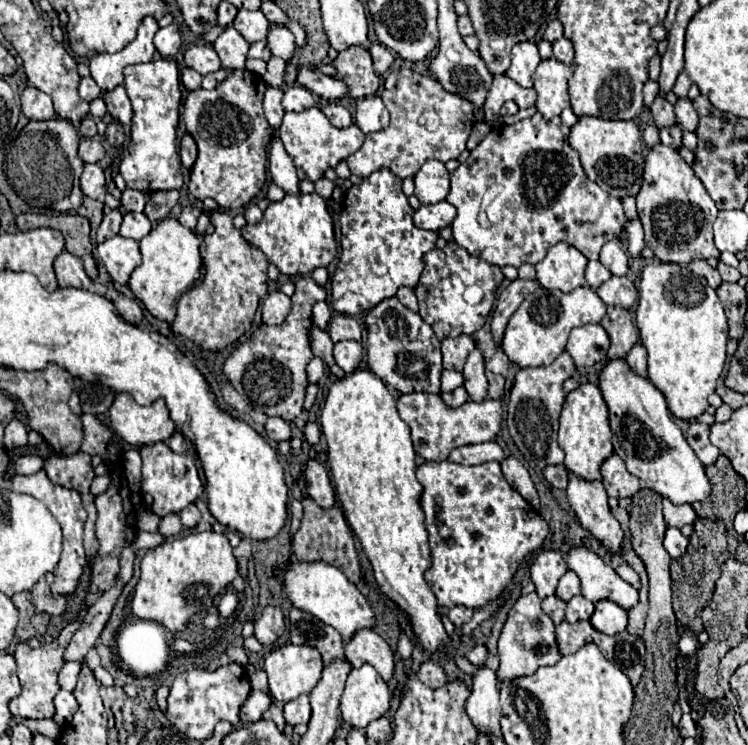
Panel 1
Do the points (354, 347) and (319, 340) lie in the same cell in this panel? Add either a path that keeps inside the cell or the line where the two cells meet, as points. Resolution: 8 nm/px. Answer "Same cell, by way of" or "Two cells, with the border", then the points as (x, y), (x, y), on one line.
Two cells, with the border (335, 343), (333, 347), (333, 357), (335, 363), (337, 364), (337, 367), (340, 367), (345, 372), (345, 374)

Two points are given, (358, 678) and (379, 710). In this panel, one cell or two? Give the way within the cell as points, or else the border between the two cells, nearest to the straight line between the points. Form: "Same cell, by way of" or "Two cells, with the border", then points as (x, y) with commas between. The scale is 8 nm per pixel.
Same cell, by way of (370, 692)

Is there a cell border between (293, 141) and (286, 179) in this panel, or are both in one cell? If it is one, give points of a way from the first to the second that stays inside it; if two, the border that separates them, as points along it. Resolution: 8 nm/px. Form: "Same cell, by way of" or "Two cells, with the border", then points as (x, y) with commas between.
Two cells, with the border (277, 129), (286, 152), (293, 160), (299, 180)

